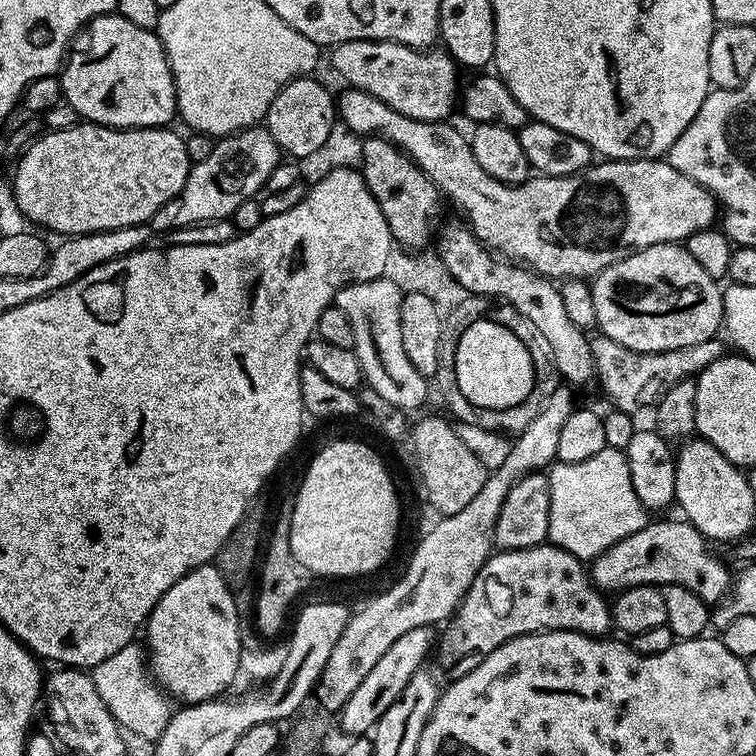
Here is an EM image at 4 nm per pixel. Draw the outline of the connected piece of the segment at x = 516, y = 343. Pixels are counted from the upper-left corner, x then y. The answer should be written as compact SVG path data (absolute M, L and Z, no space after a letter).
M489 318L474 321L461 334L454 367L462 394L480 408L516 408L536 388L535 370L526 346L510 329Z

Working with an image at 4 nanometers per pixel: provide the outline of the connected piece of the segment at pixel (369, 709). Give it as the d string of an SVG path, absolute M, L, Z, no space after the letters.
M418 626L415 630L402 634L402 638L397 638L394 646L390 646L390 650L386 650L386 654L378 658L378 663L371 668L370 674L366 674L366 678L362 678L362 682L358 682L358 690L350 694L350 698L338 713L340 728L345 732L345 737L368 736L375 729L382 714L390 710L392 703L399 698L404 687L410 682L410 678L414 678L414 674L425 667L424 659L438 640L436 631L435 627Z

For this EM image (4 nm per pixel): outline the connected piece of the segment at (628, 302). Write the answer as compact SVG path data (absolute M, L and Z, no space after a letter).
M683 243L655 244L606 266L591 281L594 314L599 331L614 342L635 352L665 352L682 346L698 346L698 342L713 339L724 322L724 293L721 285L690 253Z

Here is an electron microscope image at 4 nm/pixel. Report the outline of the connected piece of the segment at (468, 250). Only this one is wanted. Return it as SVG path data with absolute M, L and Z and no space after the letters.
M467 226L450 229L440 240L438 255L444 268L468 294L473 297L497 296L497 301L512 304L518 313L530 318L547 337L555 355L557 370L569 385L588 384L591 380L593 383L597 379L596 359L592 353L589 333L574 326L574 321L566 315L566 305L562 302L559 287L549 277L541 276L539 272L533 272L527 266L517 266L493 254Z

